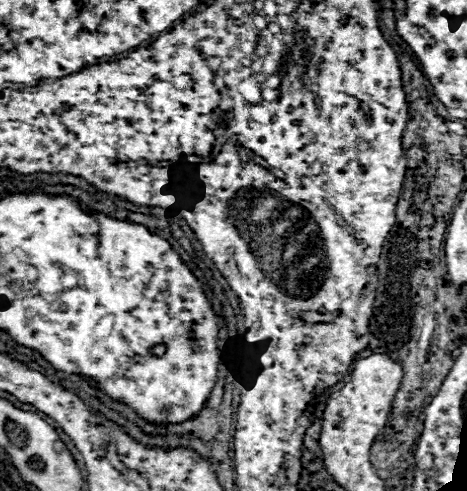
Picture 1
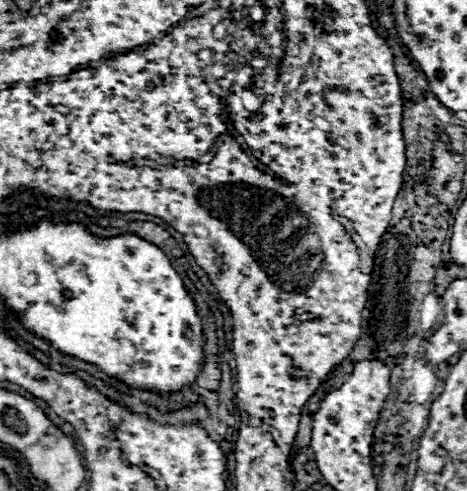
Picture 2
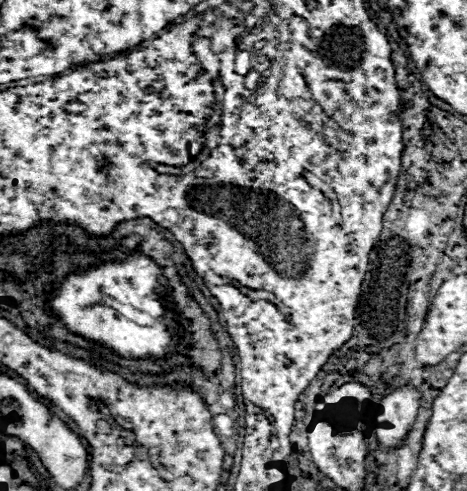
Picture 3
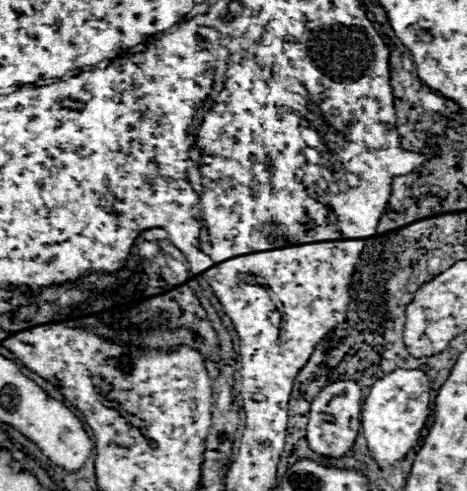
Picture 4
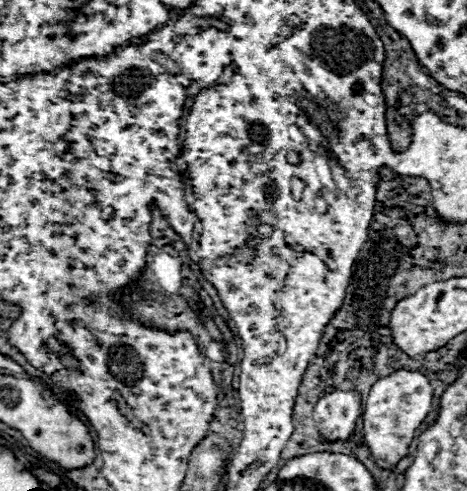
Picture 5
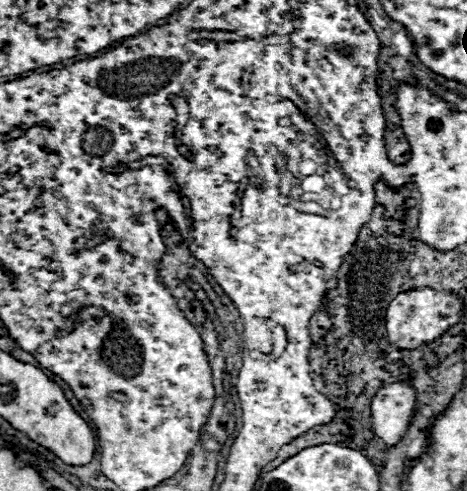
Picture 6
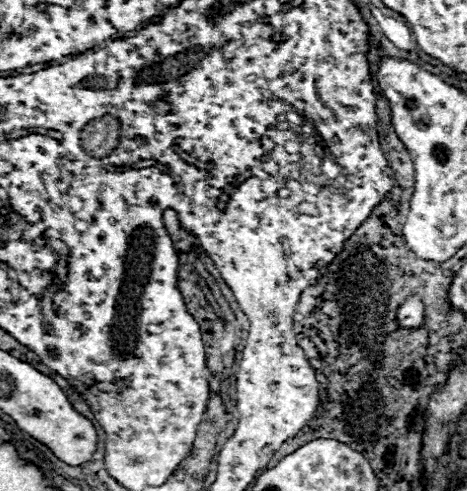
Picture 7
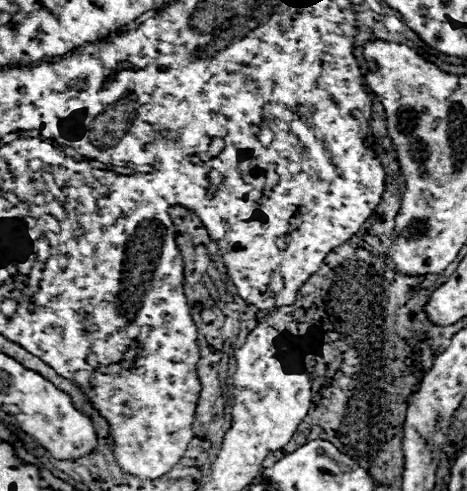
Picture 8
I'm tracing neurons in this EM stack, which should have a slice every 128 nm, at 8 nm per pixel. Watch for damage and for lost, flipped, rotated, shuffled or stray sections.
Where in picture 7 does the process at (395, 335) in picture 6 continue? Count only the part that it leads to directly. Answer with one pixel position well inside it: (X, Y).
(412, 315)

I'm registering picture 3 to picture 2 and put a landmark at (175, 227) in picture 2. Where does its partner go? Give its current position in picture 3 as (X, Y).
(175, 227)

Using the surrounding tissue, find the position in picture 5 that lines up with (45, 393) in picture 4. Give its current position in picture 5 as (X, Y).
(47, 400)

